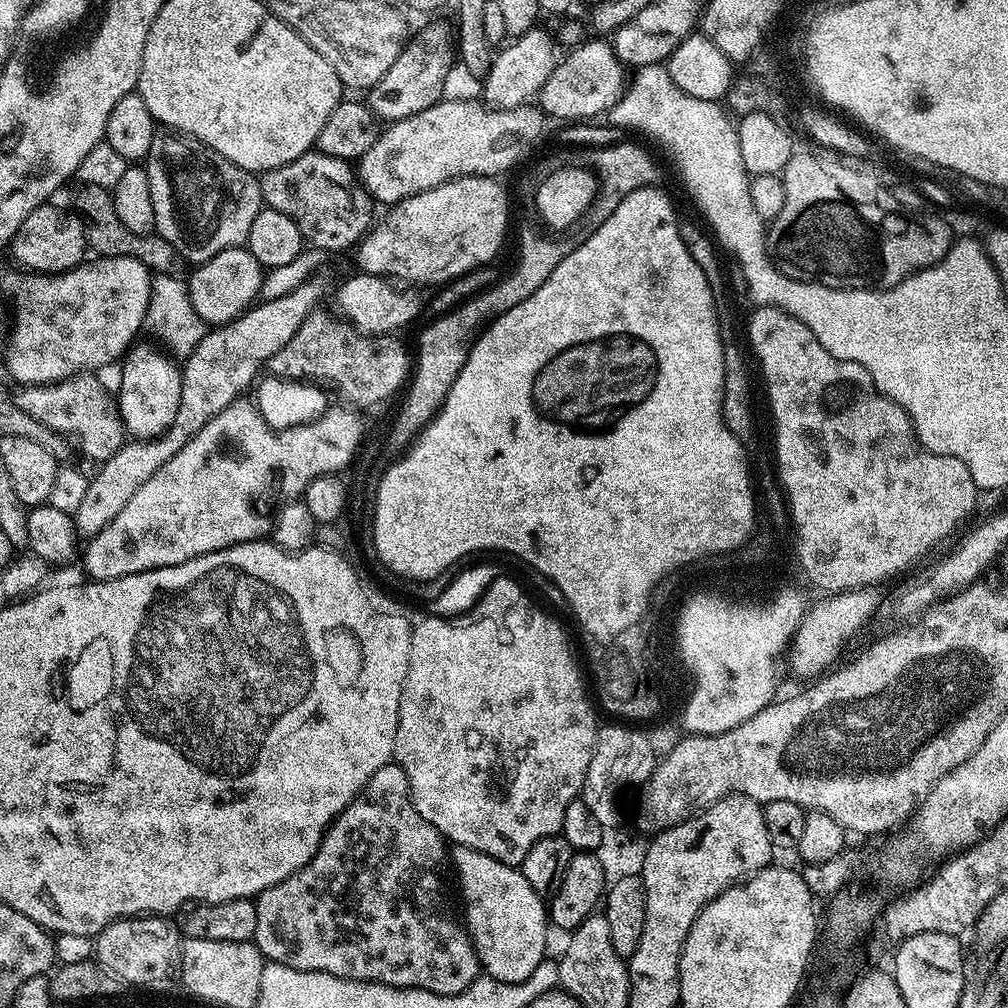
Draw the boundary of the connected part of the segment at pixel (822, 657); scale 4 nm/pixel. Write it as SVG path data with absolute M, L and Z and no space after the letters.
M875 587L852 588L848 592L837 592L824 598L821 604L813 603L804 616L800 629L790 648L790 660L808 672L819 673L823 664L837 658L844 642L871 616L876 608Z

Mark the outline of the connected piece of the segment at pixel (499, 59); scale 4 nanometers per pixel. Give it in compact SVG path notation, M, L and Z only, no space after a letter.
M537 26L511 42L505 43L493 55L488 73L483 76L482 100L492 110L520 110L528 99L539 93L549 78L558 61L557 45L551 35L544 33L543 27Z

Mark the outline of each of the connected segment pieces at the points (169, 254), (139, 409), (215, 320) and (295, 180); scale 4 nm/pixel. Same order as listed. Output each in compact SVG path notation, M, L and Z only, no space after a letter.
M81 183L76 192L76 205L74 211L80 217L84 227L84 236L88 240L88 248L97 257L125 256L142 262L153 274L172 274L177 271L178 257L174 246L159 234L134 234L134 230L127 228L114 211L112 193L102 186Z
M133 343L132 347L124 353L120 368L120 405L118 411L120 420L124 423L125 433L138 440L155 440L168 429L170 422L174 422L174 414L178 414L178 402L182 394L182 368L167 351L159 352L152 344Z
M228 247L197 265L187 277L188 297L195 313L208 326L219 326L235 320L250 308L259 297L264 269L247 247Z
M319 150L303 152L294 162L259 173L263 203L286 214L286 218L294 218L311 247L324 249L328 254L351 249L369 231L373 220L368 211L374 204L363 188L354 186L354 176L348 173L348 168L349 161L327 156Z

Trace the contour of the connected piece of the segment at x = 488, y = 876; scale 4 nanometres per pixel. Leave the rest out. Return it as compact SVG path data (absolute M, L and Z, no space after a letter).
M453 847L450 860L453 865L456 863L456 872L460 875L461 886L464 887L462 912L466 917L466 927L472 944L475 945L480 958L481 969L498 982L521 984L523 980L530 978L530 974L534 974L534 970L538 970L538 966L546 958L544 947L548 944L550 921L545 897L539 896L534 886L526 882L519 867L498 862L473 848Z

